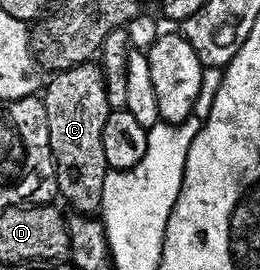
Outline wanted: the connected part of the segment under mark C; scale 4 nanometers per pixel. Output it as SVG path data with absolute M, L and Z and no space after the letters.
M96 62L75 64L73 68L66 68L55 73L52 81L45 83L42 88L42 99L46 118L48 119L48 133L50 134L50 150L52 161L56 167L56 191L59 199L65 200L76 214L99 213L102 202L102 182L110 170L106 162L106 154L102 154L102 126L106 126L106 118L110 111L106 98L104 73Z

